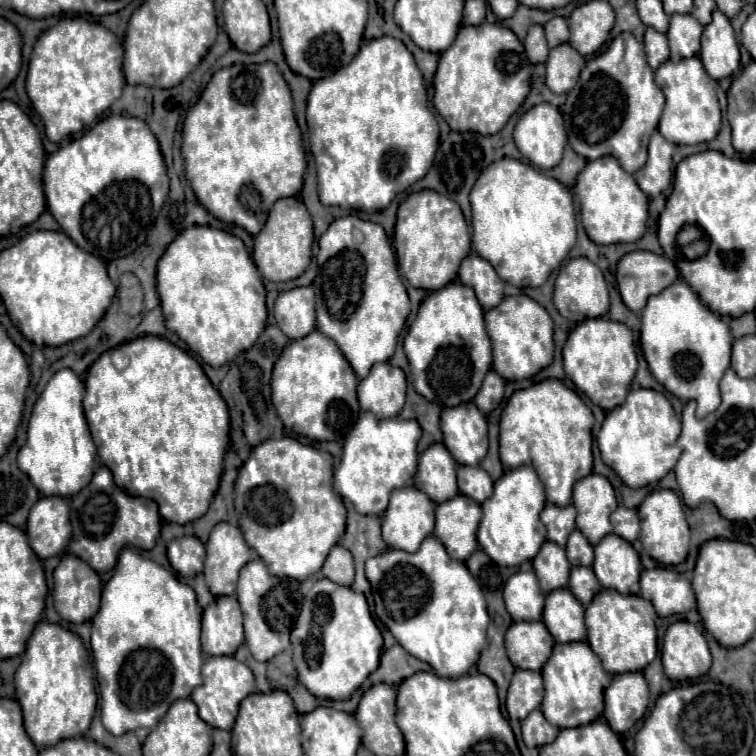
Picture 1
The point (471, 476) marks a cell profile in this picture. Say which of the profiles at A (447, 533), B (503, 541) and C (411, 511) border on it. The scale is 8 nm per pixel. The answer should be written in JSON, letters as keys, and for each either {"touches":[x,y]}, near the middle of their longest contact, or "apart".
{"A":{"touches":[470,497]},"B":{"touches":[491,493]},"C":"apart"}

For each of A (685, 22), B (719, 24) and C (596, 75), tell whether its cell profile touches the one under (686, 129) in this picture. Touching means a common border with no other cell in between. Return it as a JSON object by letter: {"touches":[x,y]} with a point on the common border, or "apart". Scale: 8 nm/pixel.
{"A":{"touches":[681,59]},"B":{"touches":[705,69]},"C":{"touches":[664,97]}}

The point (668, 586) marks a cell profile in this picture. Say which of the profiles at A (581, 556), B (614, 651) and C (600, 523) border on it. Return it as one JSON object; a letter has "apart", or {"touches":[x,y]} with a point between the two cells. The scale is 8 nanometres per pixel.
{"A":"apart","B":{"touches":[649,604]},"C":"apart"}

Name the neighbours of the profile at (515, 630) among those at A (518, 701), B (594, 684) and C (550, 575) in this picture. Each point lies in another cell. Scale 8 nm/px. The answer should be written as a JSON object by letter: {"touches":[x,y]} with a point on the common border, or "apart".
{"A":{"touches":[527,669]},"B":{"touches":[548,658]},"C":"apart"}

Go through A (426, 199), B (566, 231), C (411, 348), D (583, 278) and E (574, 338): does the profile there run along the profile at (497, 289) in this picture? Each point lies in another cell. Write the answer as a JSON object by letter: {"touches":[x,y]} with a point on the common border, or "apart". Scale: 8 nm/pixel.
{"A":{"touches":[460,264]},"B":{"touches":[491,266]},"C":{"touches":[473,292]},"D":"apart","E":"apart"}

